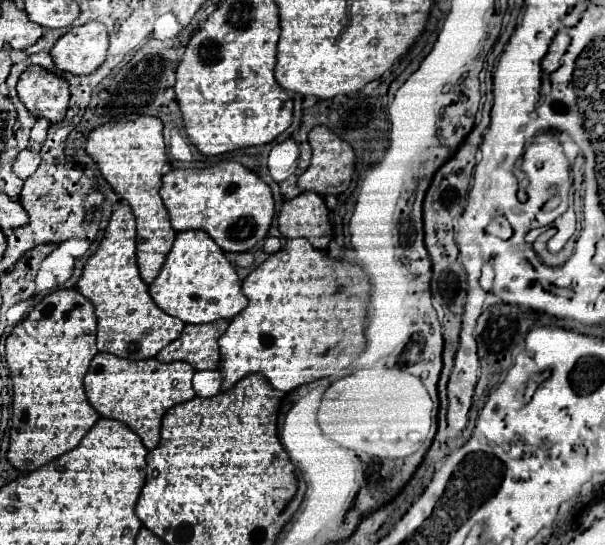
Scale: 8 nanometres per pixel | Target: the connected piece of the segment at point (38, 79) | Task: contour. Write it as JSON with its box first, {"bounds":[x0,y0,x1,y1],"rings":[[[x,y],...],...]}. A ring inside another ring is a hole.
{"bounds":[18,66,68,122],"rings":[[[30,66],[20,74],[18,96],[22,104],[36,116],[60,122],[68,110],[68,82],[40,66]]]}

